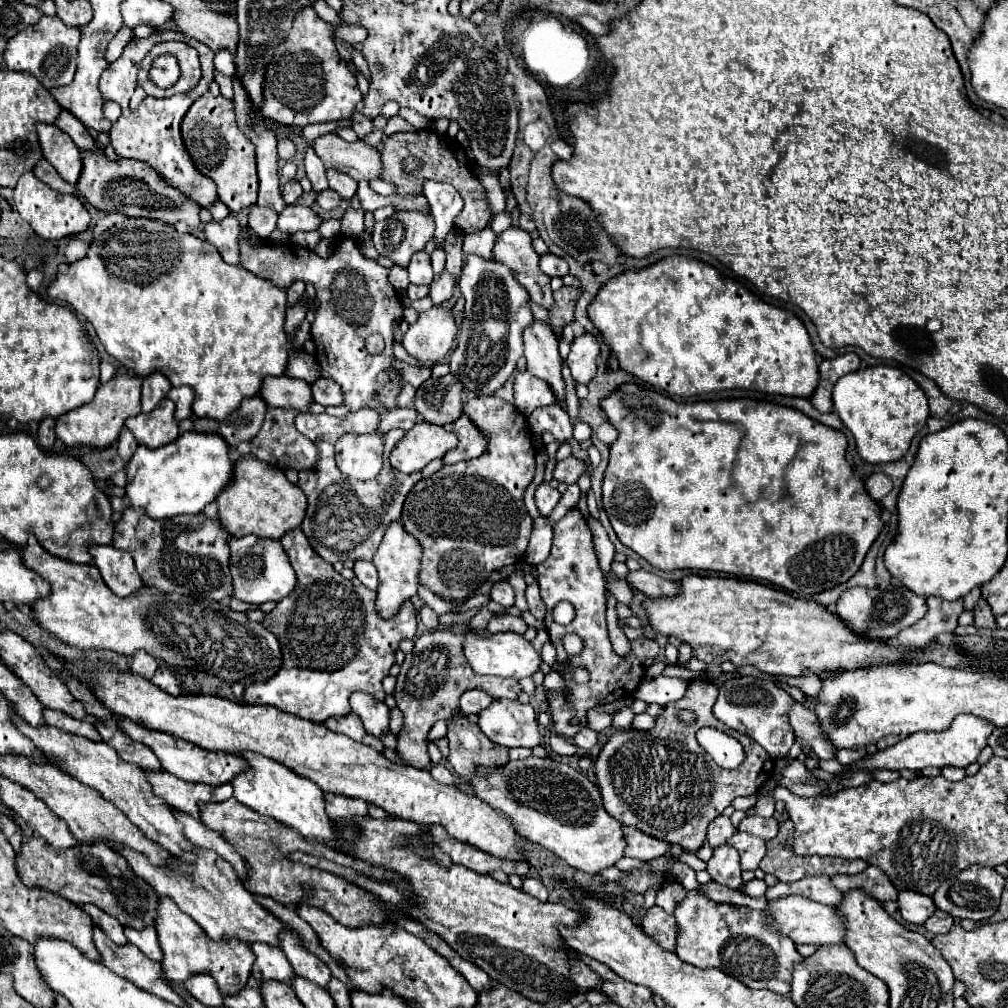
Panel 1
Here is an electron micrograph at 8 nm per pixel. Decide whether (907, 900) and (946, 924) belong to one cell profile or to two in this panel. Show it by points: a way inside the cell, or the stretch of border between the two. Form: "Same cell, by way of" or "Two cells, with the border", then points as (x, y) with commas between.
Two cells, with the border (924, 926), (924, 923), (926, 923), (926, 921), (937, 910)

